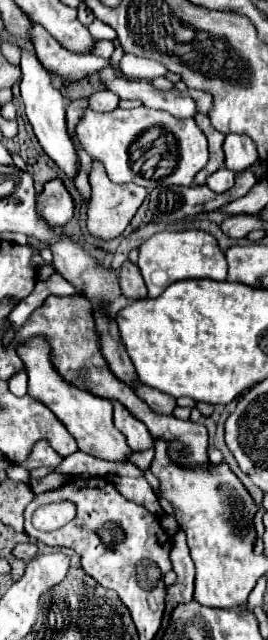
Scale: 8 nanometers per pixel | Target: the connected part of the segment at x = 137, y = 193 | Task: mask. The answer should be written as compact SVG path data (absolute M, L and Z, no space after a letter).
M93 159L93 169L89 173L89 183L91 183L91 191L93 191L91 201L89 201L89 211L87 211L89 233L93 233L95 237L101 237L101 239L113 239L113 237L121 235L125 231L125 227L129 225L129 221L133 219L139 205L143 203L143 199L147 197L145 187L139 187L135 183L129 183L129 185L113 183L107 177L105 167L101 163L97 163L95 159Z

